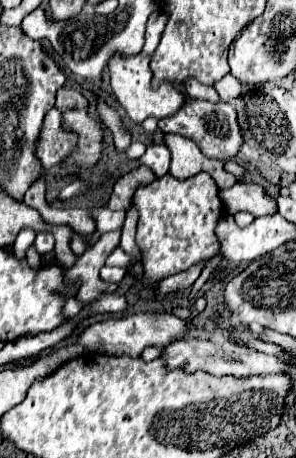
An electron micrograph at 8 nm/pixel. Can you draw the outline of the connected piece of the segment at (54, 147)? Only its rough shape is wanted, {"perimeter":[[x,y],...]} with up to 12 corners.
{"perimeter":[[60,111],[44,117],[34,155],[46,171],[74,147],[76,137],[62,131]]}

